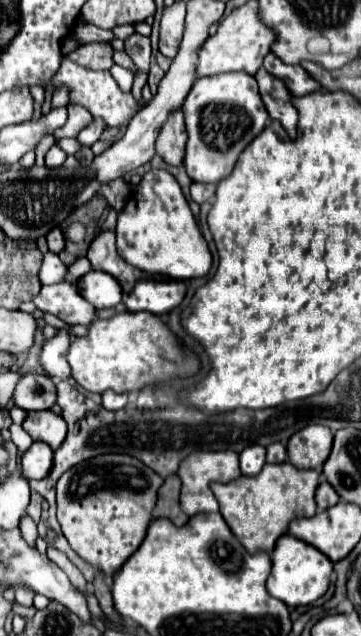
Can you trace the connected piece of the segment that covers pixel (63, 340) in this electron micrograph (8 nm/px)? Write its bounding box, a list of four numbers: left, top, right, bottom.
[41,330,71,380]

